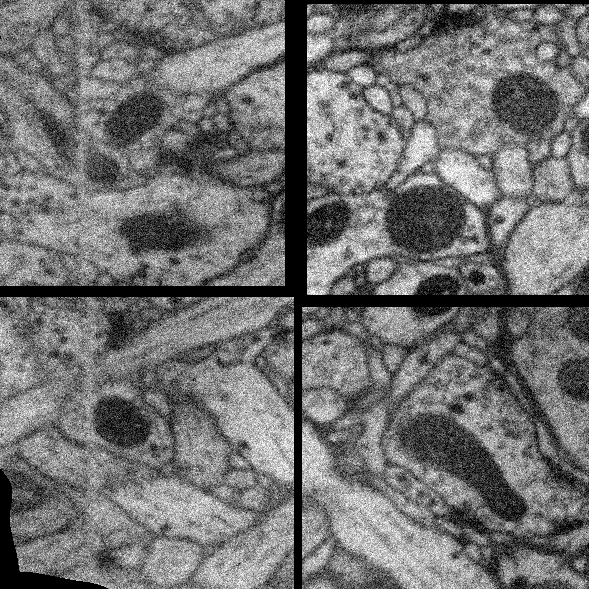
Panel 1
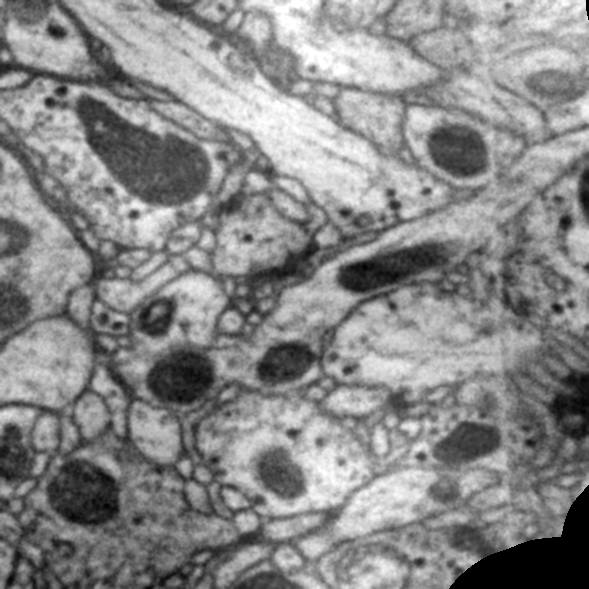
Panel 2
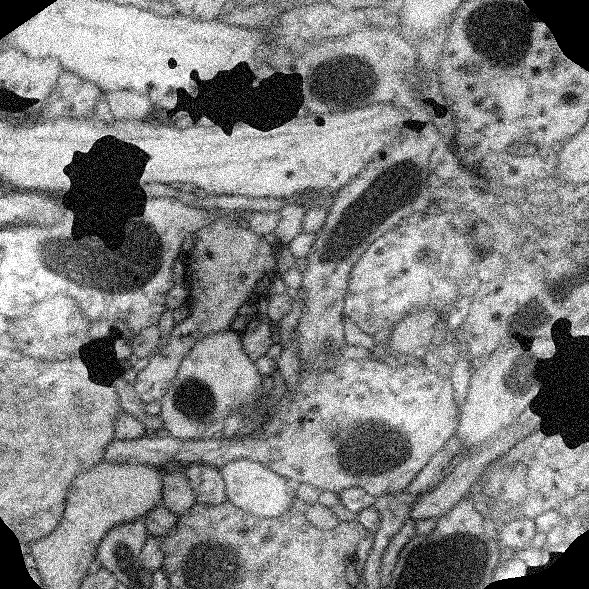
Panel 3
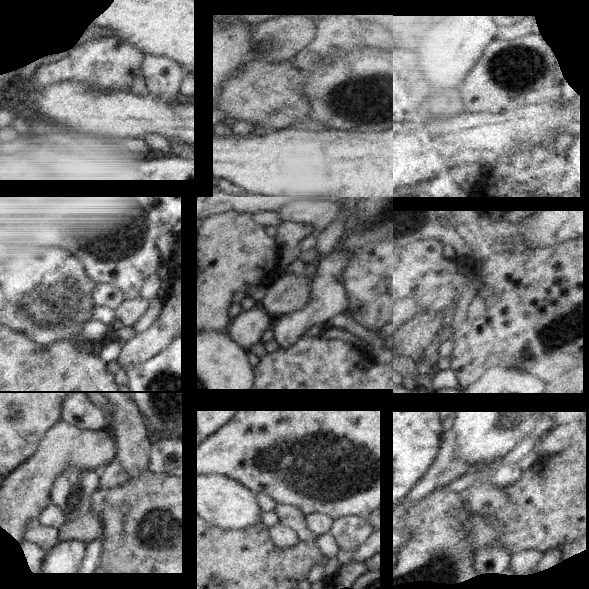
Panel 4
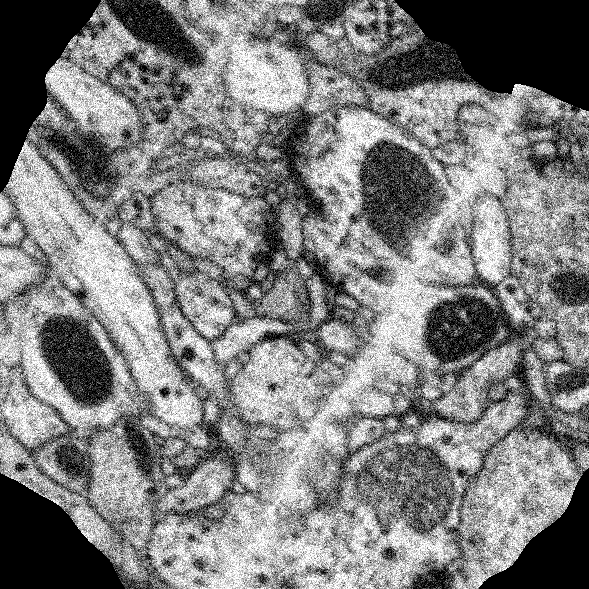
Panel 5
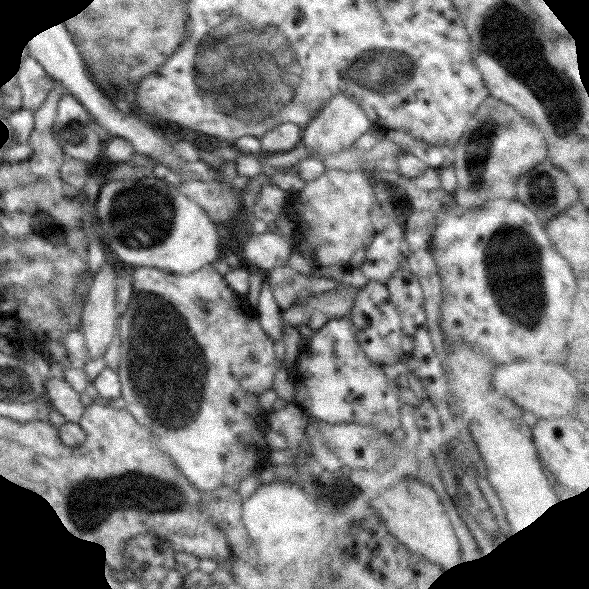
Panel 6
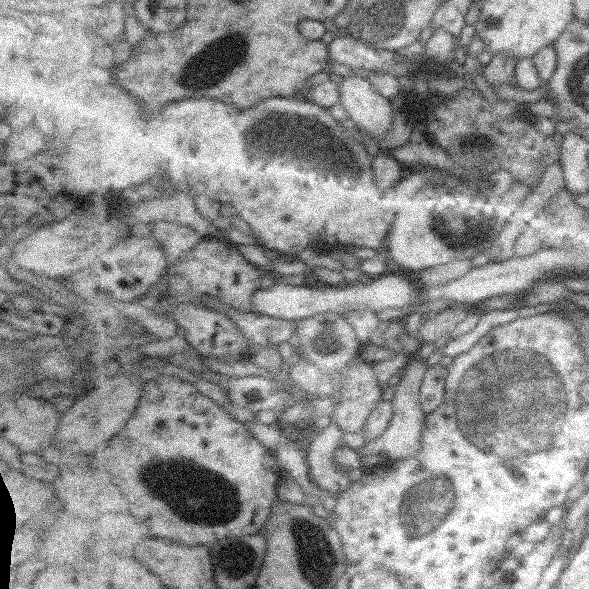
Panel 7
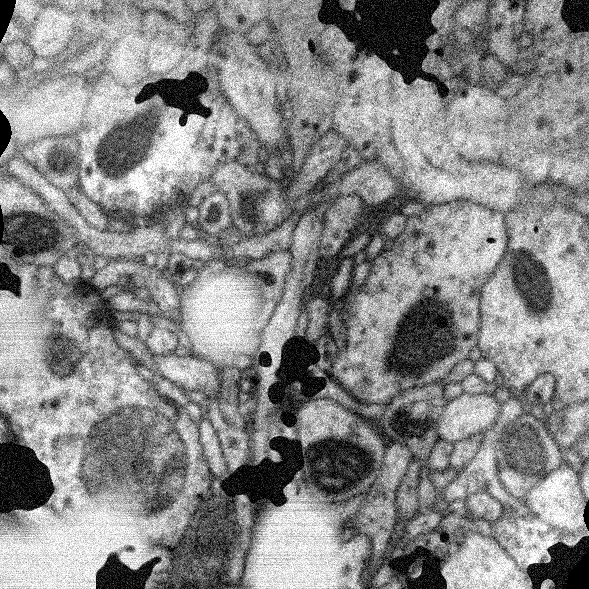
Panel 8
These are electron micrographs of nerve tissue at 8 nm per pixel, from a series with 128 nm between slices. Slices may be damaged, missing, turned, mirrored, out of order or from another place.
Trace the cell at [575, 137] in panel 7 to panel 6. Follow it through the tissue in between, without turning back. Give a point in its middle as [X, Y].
[22, 121]

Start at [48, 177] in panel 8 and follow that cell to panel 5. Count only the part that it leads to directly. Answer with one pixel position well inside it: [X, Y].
[66, 461]

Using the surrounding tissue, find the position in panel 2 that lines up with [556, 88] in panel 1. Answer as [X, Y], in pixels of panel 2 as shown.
[55, 516]

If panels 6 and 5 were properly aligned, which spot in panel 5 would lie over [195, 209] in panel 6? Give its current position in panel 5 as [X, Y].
[416, 341]

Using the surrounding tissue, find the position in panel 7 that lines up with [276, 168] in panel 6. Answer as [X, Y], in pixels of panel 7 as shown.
[415, 362]

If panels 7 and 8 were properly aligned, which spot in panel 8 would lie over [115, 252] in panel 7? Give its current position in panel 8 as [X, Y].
[391, 125]

